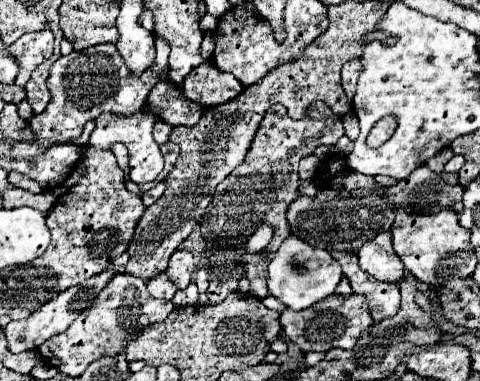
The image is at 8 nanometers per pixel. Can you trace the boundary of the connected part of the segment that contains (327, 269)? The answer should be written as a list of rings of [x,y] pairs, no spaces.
[[[295,234],[287,236],[269,264],[269,294],[291,310],[305,310],[311,304],[331,296],[343,278],[339,262],[327,250],[315,250]]]

